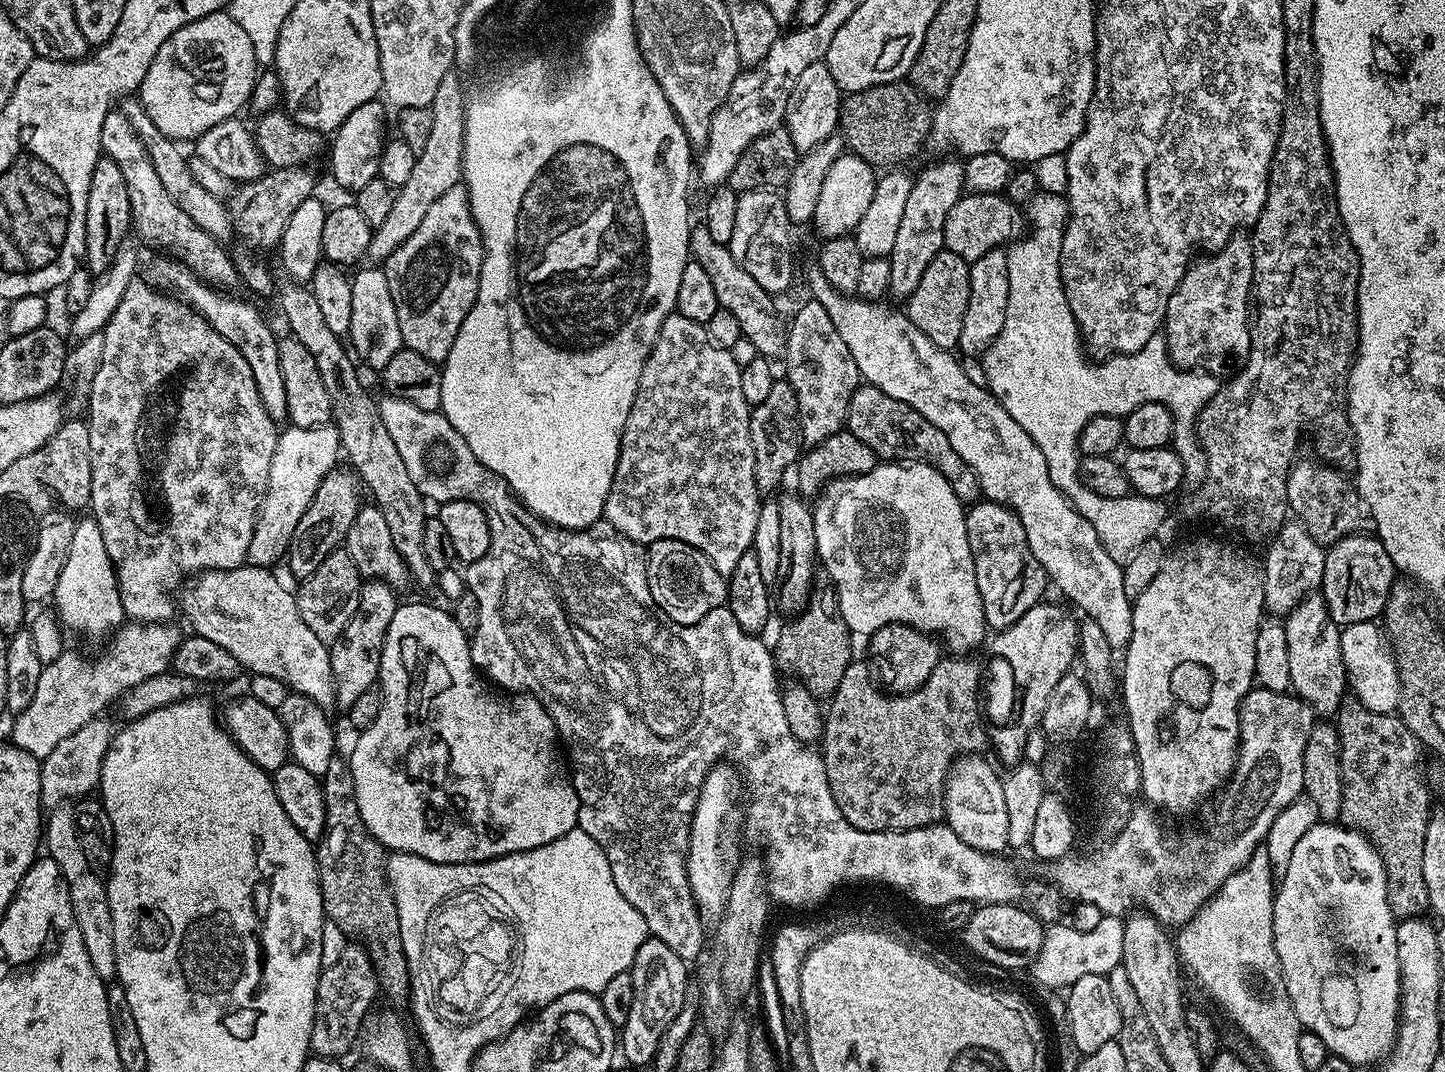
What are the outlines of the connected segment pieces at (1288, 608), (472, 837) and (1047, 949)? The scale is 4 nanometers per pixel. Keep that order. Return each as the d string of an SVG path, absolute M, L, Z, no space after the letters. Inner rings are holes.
M1299 522L1283 524L1267 548L1268 553L1262 556L1264 606L1273 617L1284 618L1303 602L1305 596L1319 589L1326 548L1325 545L1314 542L1314 538L1310 538L1310 534Z
M401 603L397 607L394 618L390 618L390 630L386 630L382 646L378 681L380 693L378 718L374 718L374 722L357 735L360 737L352 748L352 756L347 757L350 770L354 774L354 794L358 802L358 814L362 814L362 822L368 833L379 844L383 844L389 853L418 854L418 858L426 858L439 864L477 864L483 860L493 860L506 854L546 846L546 842L554 842L562 838L562 834L577 827L580 799L576 788L572 785L570 768L566 763L561 741L558 739L554 718L537 696L487 692L483 683L485 684L485 681L481 673L472 662L470 637L462 632L451 611L443 612L432 604Z
M1104 916L1102 918L1102 922L1098 922L1098 926L1094 930L1082 930L1079 932L1077 928L1069 926L1067 923L1060 922L1055 926L1049 927L1047 931L1044 933L1044 945L1042 946L1042 950L1038 950L1038 954L1036 955L1035 960L1032 961L1030 965L1030 973L1032 972L1032 976L1034 979L1040 983L1039 987L1041 989L1053 989L1053 990L1064 990L1067 989L1074 982L1078 982L1078 978L1086 978L1086 974L1098 974L1099 976L1107 976L1108 973L1113 972L1116 968L1121 967L1124 951L1122 950L1122 938L1124 937L1124 920L1118 916Z

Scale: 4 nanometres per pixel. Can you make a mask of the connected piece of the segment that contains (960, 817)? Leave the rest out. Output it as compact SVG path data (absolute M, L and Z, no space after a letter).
M965 754L953 763L952 771L948 773L948 781L944 784L944 820L949 828L966 842L966 846L974 846L974 850L982 850L1000 854L1008 848L1006 794L1002 794L1003 779L980 756Z

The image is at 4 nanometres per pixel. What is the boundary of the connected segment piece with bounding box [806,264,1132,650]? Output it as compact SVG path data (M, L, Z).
M816 264L809 268L806 280L811 299L822 302L827 314L834 318L834 326L838 334L842 334L842 342L846 342L854 357L861 381L873 384L878 390L882 390L882 394L890 394L890 398L898 398L898 402L906 402L906 406L918 410L918 414L922 414L926 422L934 422L934 426L938 426L938 430L942 430L942 434L950 438L950 446L958 450L958 458L962 458L962 462L966 462L966 466L974 470L981 493L996 504L1005 504L1014 514L1018 514L1018 522L1022 522L1022 530L1026 530L1026 542L1030 542L1034 558L1038 558L1054 588L1065 596L1063 599L1069 605L1077 604L1083 615L1097 620L1112 649L1127 648L1132 633L1132 601L1126 598L1126 589L1122 586L1123 567L1114 562L1110 554L1106 554L1098 534L1094 534L1094 526L1090 526L1090 522L1086 522L1086 518L1078 514L1068 497L1057 490L1054 482L1050 482L1046 458L1042 458L1042 450L1038 450L1034 438L1030 438L1030 434L1026 434L1026 430L1022 430L1022 426L1018 426L1018 422L1014 422L1014 418L1006 414L1004 407L983 383L975 384L964 373L963 366L952 357L951 351L934 346L934 342L930 342L930 338L926 338L926 334L922 334L922 330L918 330L918 326L914 326L914 322L910 322L903 311L891 312L887 303L841 294L830 286Z

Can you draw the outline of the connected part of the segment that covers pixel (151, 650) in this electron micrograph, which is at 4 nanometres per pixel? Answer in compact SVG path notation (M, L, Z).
M135 622L125 623L123 626L111 633L107 641L108 649L101 654L97 660L83 660L76 652L65 650L60 653L56 660L52 660L44 665L42 674L38 678L38 687L34 690L34 699L26 710L20 712L12 724L11 743L18 745L22 750L34 754L38 758L43 758L58 746L58 742L70 738L76 730L82 730L86 722L97 719L108 707L115 705L121 696L124 696L138 682L146 682L146 678L154 678L154 674L162 674L172 667L172 659L179 647L182 639L182 632L176 628L171 628L171 623L153 624L145 626Z

